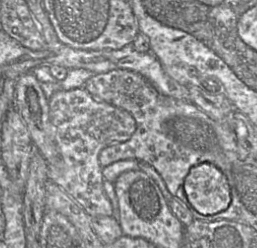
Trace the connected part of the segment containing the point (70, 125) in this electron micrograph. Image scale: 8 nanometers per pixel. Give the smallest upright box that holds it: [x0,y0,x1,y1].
[47,87,136,218]

